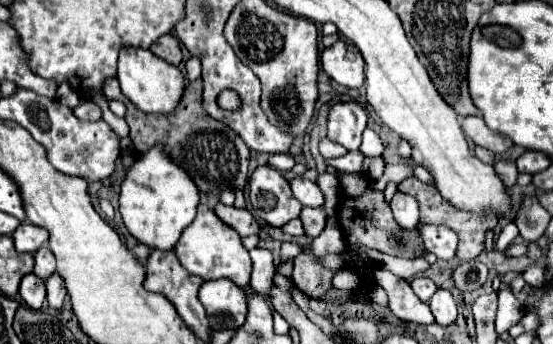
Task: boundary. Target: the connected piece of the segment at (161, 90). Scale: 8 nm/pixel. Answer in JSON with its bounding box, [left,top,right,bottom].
[118,47,186,113]

